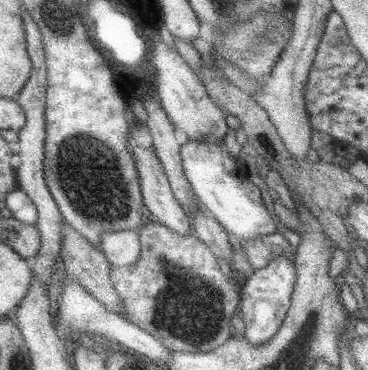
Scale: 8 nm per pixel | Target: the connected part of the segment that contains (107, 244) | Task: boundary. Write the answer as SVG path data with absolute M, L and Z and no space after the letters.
M138 230L102 232L99 247L112 265L131 266L138 261L141 252Z

